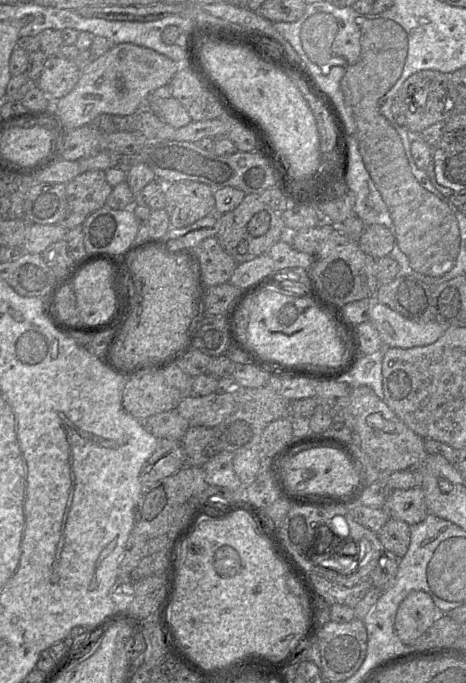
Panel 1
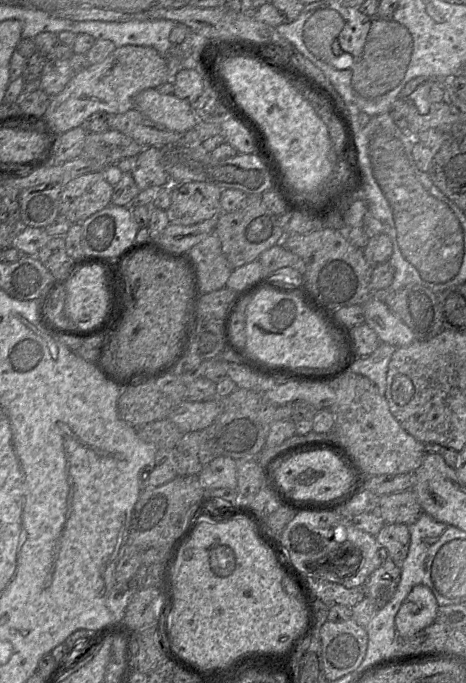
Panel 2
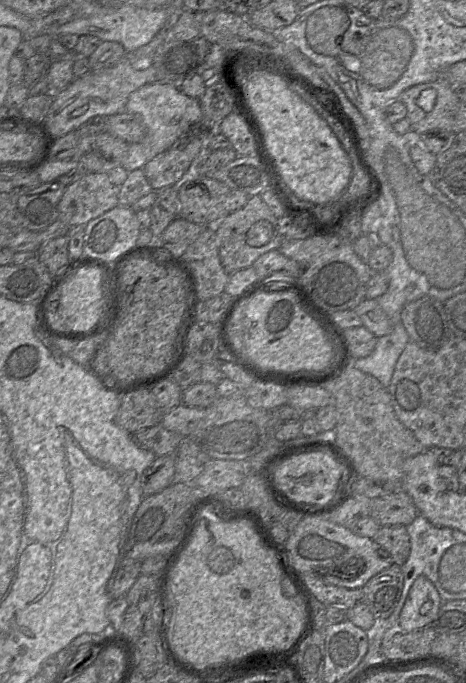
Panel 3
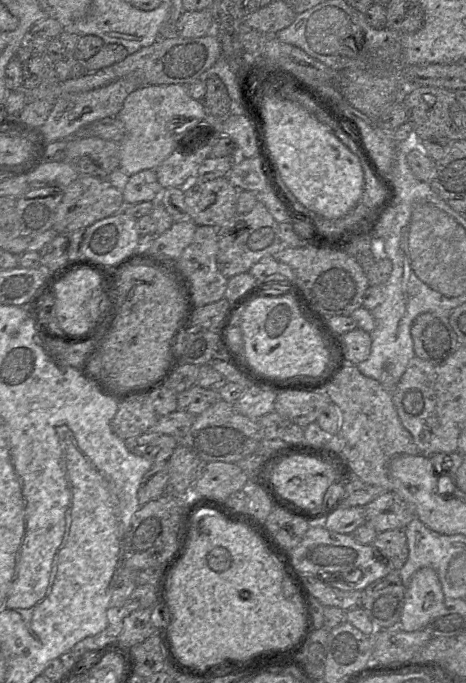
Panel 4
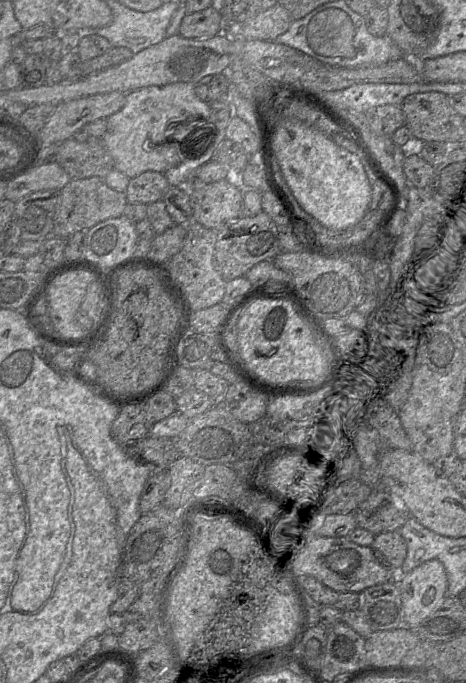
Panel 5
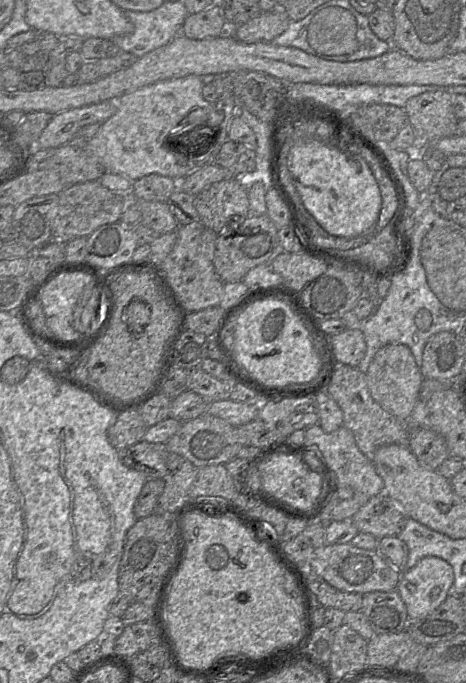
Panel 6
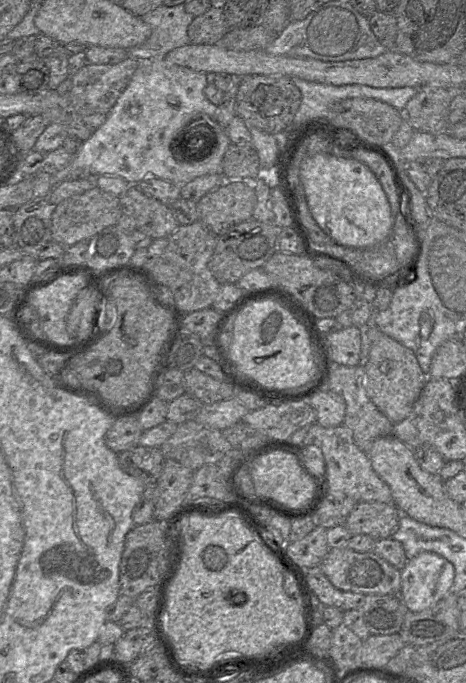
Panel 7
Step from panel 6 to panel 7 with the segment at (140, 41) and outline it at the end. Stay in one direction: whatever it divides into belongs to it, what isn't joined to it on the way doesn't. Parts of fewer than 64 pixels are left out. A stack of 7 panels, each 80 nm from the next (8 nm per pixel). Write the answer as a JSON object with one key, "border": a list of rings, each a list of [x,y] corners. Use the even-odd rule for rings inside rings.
{"border":[[[162,4],[140,18],[150,26],[151,35],[142,45],[126,49],[129,51],[129,56],[134,57],[138,61],[165,58],[165,56],[173,49],[190,43],[188,27],[194,16],[185,10],[184,5],[166,6]]]}

